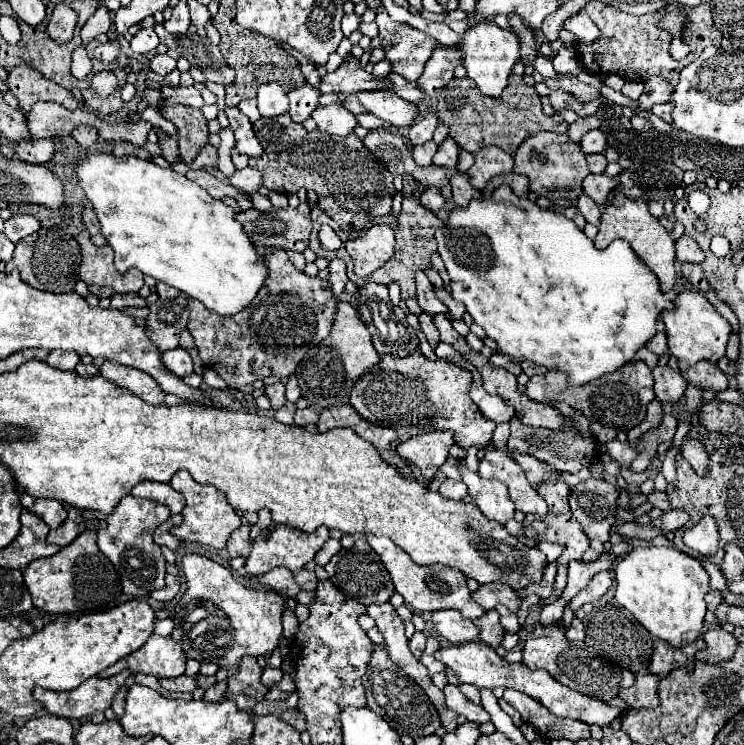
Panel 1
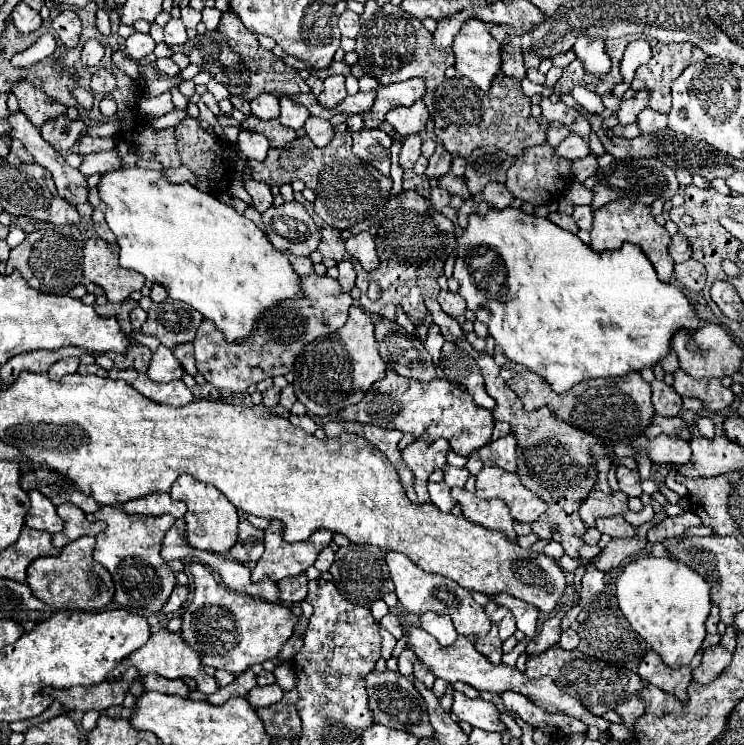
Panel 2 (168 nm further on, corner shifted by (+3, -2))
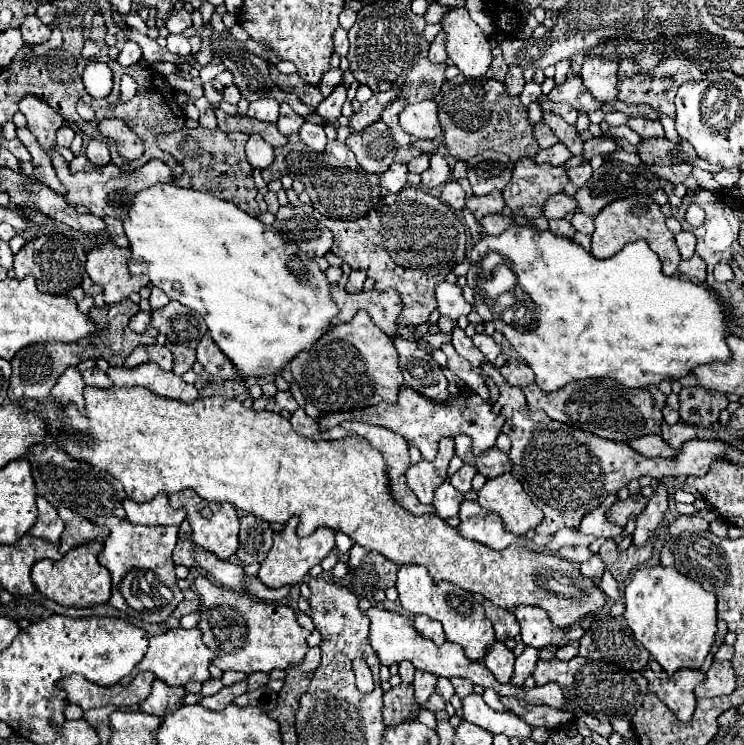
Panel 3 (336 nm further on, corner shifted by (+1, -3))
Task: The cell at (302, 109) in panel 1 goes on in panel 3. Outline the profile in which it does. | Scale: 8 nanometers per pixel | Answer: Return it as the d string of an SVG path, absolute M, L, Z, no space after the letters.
M282 103L282 105L280 105L278 129L280 129L282 135L288 137L288 135L292 135L292 133L298 133L304 121L306 121L306 119L304 119L302 115L296 115L288 103Z

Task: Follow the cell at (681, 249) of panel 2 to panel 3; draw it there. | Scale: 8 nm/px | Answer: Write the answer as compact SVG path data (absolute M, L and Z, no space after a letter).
M680 231L680 233L676 235L676 245L678 245L680 257L682 257L682 259L690 259L690 257L694 255L694 245L696 245L694 233L690 233L690 231Z

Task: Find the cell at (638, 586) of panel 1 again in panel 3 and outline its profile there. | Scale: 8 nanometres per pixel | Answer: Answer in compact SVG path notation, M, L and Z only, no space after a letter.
M656 565L656 567L640 567L628 581L624 595L626 595L624 617L628 621L628 627L634 631L636 639L650 651L652 659L656 659L664 667L664 671L674 673L682 667L700 669L716 635L716 595L714 593L702 589L700 583L684 577L674 567Z

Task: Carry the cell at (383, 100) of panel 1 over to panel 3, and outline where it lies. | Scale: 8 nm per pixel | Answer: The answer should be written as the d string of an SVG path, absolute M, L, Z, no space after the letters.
M420 101L414 105L406 105L400 113L400 127L418 139L438 139L442 137L436 103L434 101Z

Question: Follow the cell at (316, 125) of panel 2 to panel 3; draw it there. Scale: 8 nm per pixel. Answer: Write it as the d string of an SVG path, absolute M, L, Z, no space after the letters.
M306 121L302 127L300 127L300 139L312 147L314 151L324 151L324 145L326 145L326 133L324 133L324 127L322 125L314 125L310 121Z

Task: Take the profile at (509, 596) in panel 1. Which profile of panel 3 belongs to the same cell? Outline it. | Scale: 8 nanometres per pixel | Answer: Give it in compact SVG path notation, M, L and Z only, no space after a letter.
M520 605L512 611L520 623L520 637L526 645L542 649L546 645L566 645L568 641L584 635L582 627L570 627L568 631L556 627L540 607Z

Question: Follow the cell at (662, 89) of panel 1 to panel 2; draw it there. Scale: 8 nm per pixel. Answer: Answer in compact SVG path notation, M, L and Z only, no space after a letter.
M638 92L632 100L624 100L620 104L620 108L616 110L616 118L622 126L626 124L632 124L634 118L638 118L638 114L648 106L648 92Z

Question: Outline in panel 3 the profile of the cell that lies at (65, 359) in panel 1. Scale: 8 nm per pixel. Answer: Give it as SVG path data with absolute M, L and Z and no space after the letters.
M68 367L68 371L64 371L64 375L60 375L58 383L52 387L52 397L62 405L76 403L76 407L82 409L84 407L82 389L84 389L84 381L78 367Z

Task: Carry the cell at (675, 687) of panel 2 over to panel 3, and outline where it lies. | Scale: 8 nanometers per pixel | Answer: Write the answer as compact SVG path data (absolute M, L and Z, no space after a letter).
M648 661L644 677L648 679L648 689L656 693L680 721L688 723L692 719L696 707L694 687L704 681L700 669L680 669L670 675L656 661Z

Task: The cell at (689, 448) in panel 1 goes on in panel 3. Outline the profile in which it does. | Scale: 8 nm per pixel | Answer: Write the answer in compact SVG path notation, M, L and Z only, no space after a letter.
M644 435L644 437L632 439L630 441L630 447L636 449L644 457L672 459L672 455L676 455L676 449L674 447L668 447L668 443L664 443L664 439L660 435Z

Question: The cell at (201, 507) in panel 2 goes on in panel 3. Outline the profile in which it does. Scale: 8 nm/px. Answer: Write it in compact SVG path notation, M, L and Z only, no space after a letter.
M186 489L186 491L180 491L180 493L172 493L170 495L170 505L174 509L176 507L186 509L186 513L188 513L186 519L192 525L192 539L200 547L212 551L220 559L228 559L228 557L232 557L236 553L236 549L238 549L238 513L236 513L236 509L234 509L232 503L204 501L194 491Z

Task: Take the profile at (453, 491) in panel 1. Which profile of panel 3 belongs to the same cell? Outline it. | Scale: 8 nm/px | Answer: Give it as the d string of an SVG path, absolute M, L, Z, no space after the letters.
M448 481L438 485L436 491L434 491L434 507L436 507L436 513L442 519L458 515L458 507L460 507L462 501L464 501L462 493L456 491Z

